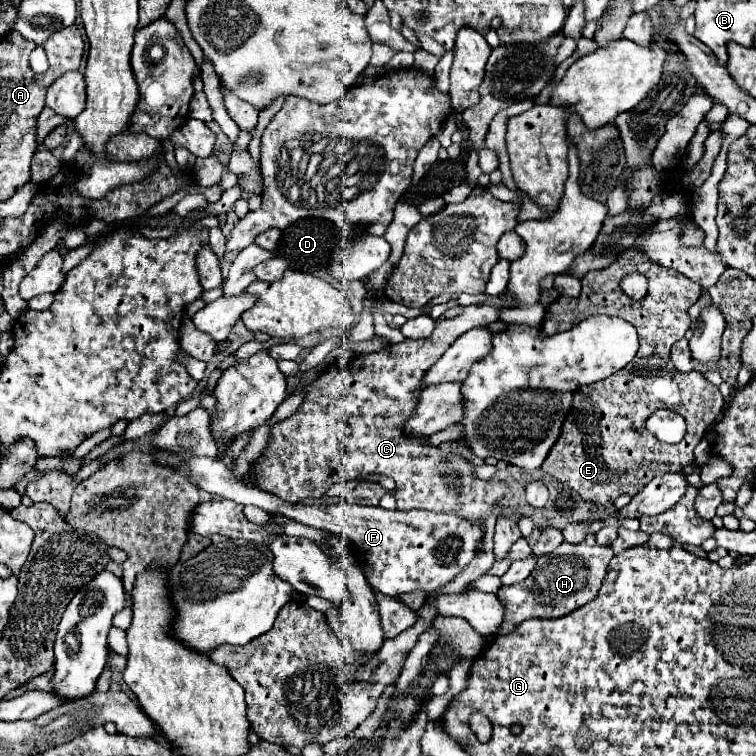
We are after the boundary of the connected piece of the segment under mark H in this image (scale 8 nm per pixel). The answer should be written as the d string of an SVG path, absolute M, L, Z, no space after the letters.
M570 545L566 553L552 553L546 557L538 557L538 565L526 581L510 587L500 587L498 597L504 603L506 617L496 635L500 633L506 635L528 617L564 617L572 609L592 601L598 595L600 583L612 557L614 553L610 547L598 547L598 545L594 549L588 549L588 545L578 547Z

